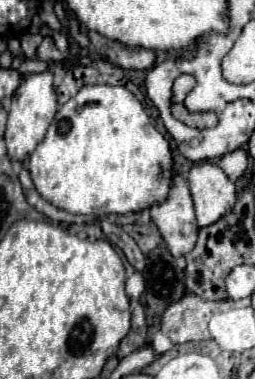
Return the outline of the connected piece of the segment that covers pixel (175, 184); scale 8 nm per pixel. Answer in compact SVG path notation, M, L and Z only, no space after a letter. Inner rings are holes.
M174 175L172 179L168 199L156 207L150 207L150 217L158 225L172 257L184 257L194 249L198 225L188 185L180 175Z

